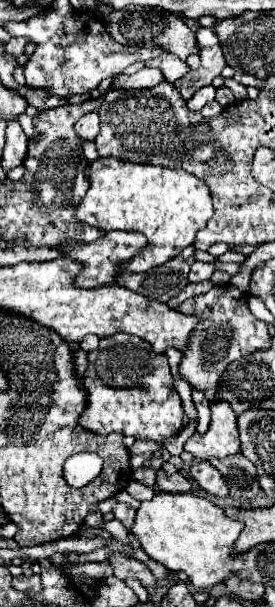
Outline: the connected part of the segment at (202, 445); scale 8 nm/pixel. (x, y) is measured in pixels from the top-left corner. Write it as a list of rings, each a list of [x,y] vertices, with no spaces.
[[[216,400],[210,402],[210,410],[212,420],[208,430],[204,434],[194,432],[184,444],[184,450],[198,460],[212,460],[212,458],[222,460],[230,454],[236,454],[240,448],[236,412],[230,410],[230,404]]]

